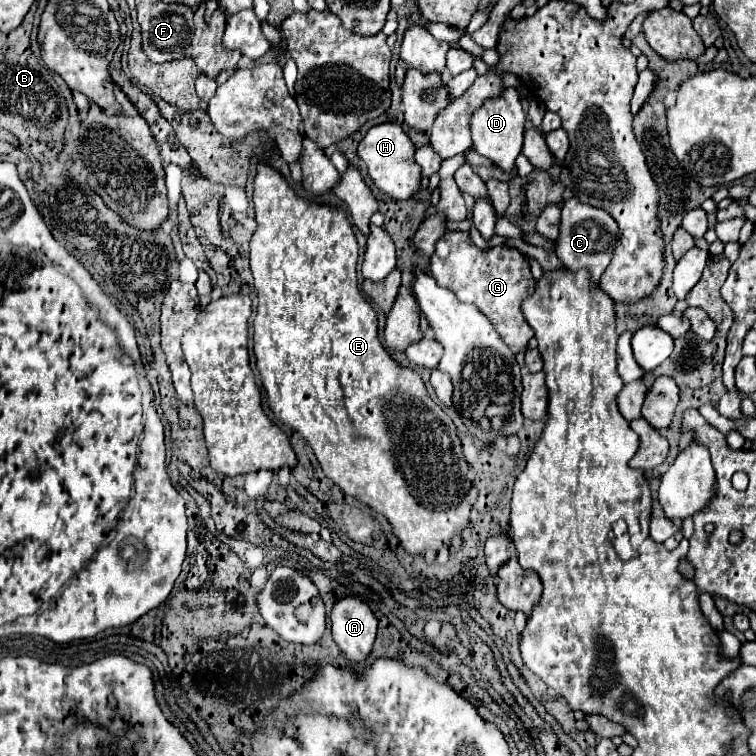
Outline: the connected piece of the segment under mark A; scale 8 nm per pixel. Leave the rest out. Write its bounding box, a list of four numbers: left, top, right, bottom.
[331,597,377,665]

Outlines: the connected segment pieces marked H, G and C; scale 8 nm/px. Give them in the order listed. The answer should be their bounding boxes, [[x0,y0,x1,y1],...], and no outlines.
[[357,123,421,199],[429,231,535,353],[555,197,619,283]]

